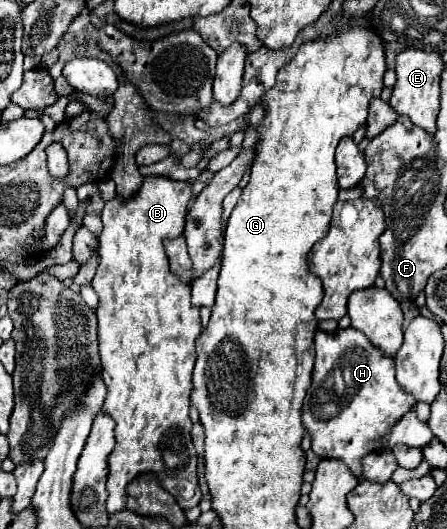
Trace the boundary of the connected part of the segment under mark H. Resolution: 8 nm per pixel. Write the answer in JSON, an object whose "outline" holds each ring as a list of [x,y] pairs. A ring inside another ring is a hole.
{"outline":[[[337,328],[335,332],[317,330],[315,352],[313,384],[303,404],[303,424],[313,438],[311,450],[321,458],[343,460],[353,476],[359,476],[359,460],[373,452],[379,438],[415,406],[413,396],[397,384],[395,360],[373,348],[367,336],[355,328]],[[321,392],[327,392],[329,400],[321,402]]]}

